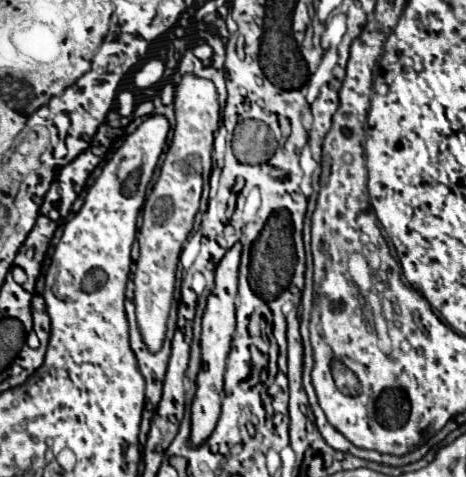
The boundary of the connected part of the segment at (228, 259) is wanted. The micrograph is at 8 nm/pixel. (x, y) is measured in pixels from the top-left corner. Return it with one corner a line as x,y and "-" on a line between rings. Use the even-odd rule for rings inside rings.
235,242
227,254
221,258
215,270
215,288
207,298
207,308
203,314
203,334
201,334
201,356
203,366
197,376
197,394
191,408
191,442
199,446
209,438
215,430
219,414
221,414
221,392
223,392
223,374
225,374
225,360
231,348
231,336
235,332
235,296
238,293
239,256
241,256
241,242

